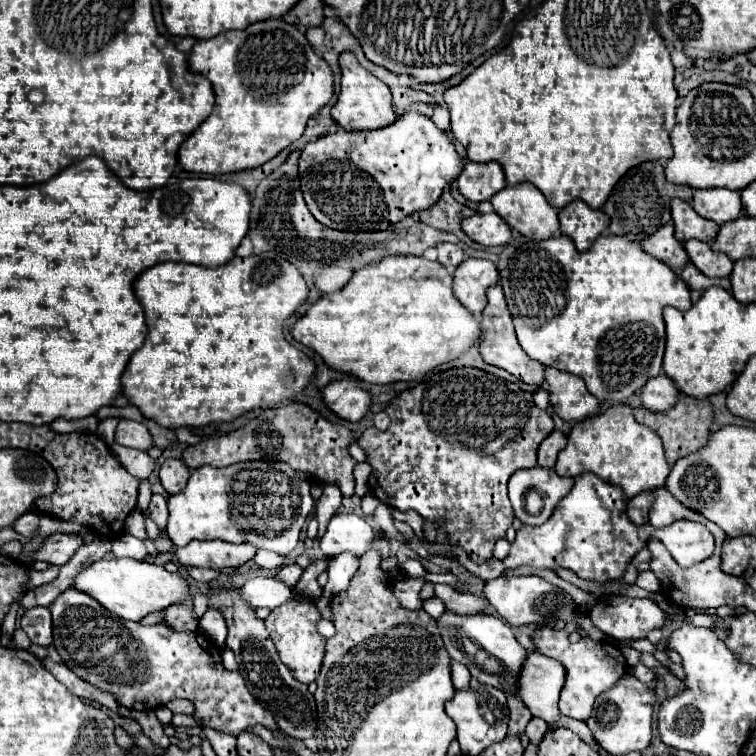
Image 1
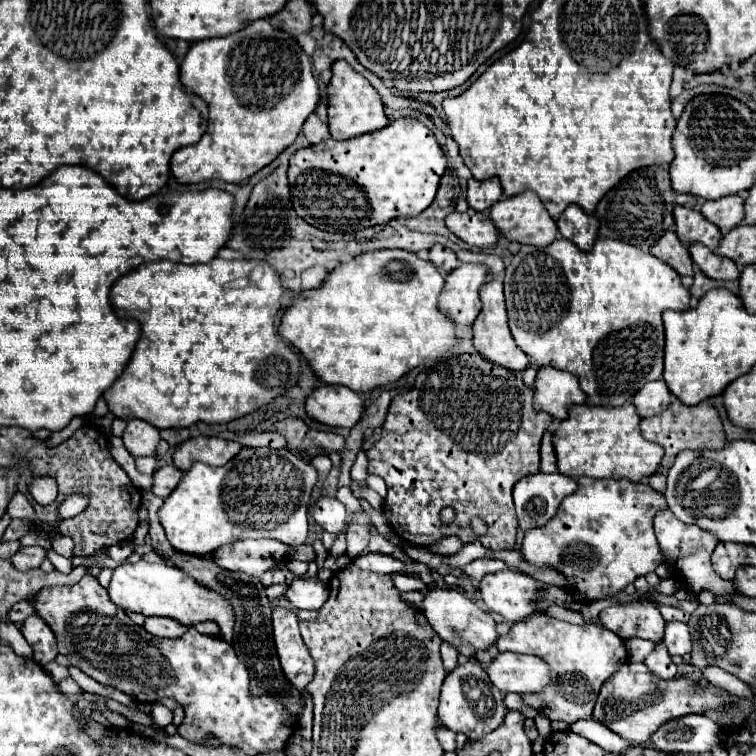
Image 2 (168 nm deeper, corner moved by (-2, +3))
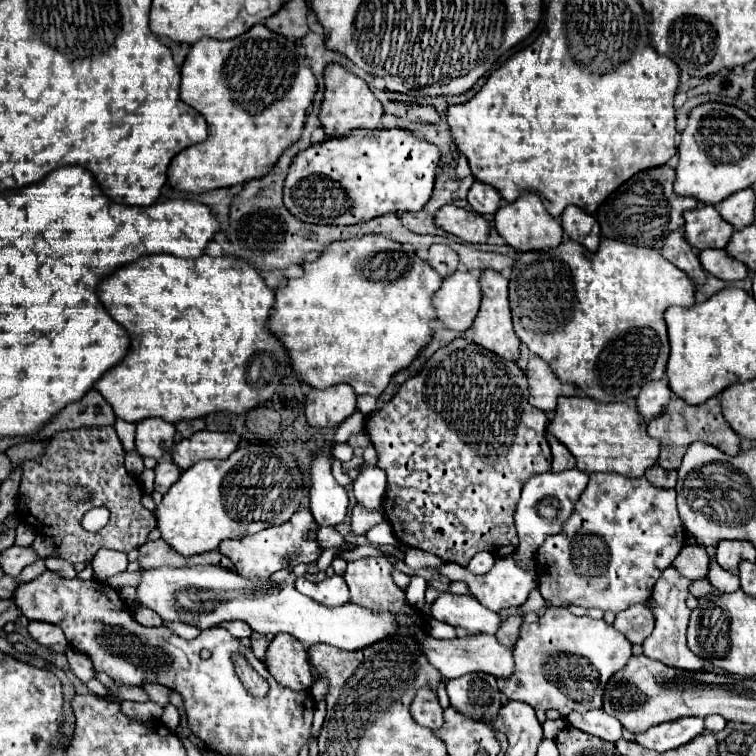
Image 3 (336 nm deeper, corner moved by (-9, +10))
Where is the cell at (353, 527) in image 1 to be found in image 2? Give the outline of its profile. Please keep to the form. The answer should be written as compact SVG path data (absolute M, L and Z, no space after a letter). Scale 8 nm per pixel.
M320 497L312 507L312 517L316 525L320 525L328 533L346 531L346 507L334 497Z

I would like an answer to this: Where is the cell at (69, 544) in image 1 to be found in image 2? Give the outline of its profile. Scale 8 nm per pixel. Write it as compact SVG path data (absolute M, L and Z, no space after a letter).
M22 547L12 559L12 567L18 571L26 571L26 569L34 569L42 563L42 559L46 557L46 551L42 547Z

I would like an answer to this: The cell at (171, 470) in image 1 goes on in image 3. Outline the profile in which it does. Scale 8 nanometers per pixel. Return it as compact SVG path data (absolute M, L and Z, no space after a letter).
M159 460L159 464L155 466L155 490L165 494L181 476L179 466L175 466L169 460Z

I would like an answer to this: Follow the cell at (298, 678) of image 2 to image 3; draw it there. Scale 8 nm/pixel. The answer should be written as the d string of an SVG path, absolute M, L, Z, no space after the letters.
M277 634L271 640L265 666L273 674L273 678L295 692L309 690L313 682L307 650L291 634Z

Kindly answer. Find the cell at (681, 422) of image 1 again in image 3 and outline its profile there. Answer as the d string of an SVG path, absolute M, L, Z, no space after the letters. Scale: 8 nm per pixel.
M673 398L667 406L667 410L659 416L655 416L653 420L649 420L647 424L647 434L651 438L657 438L661 442L661 456L659 456L659 466L663 468L679 468L681 458L687 450L687 446L695 440L703 440L715 448L719 448L725 454L737 454L739 452L739 436L737 432L727 424L727 420L723 418L721 412L721 404L719 398L709 398L705 404L699 406L691 406L681 398Z

